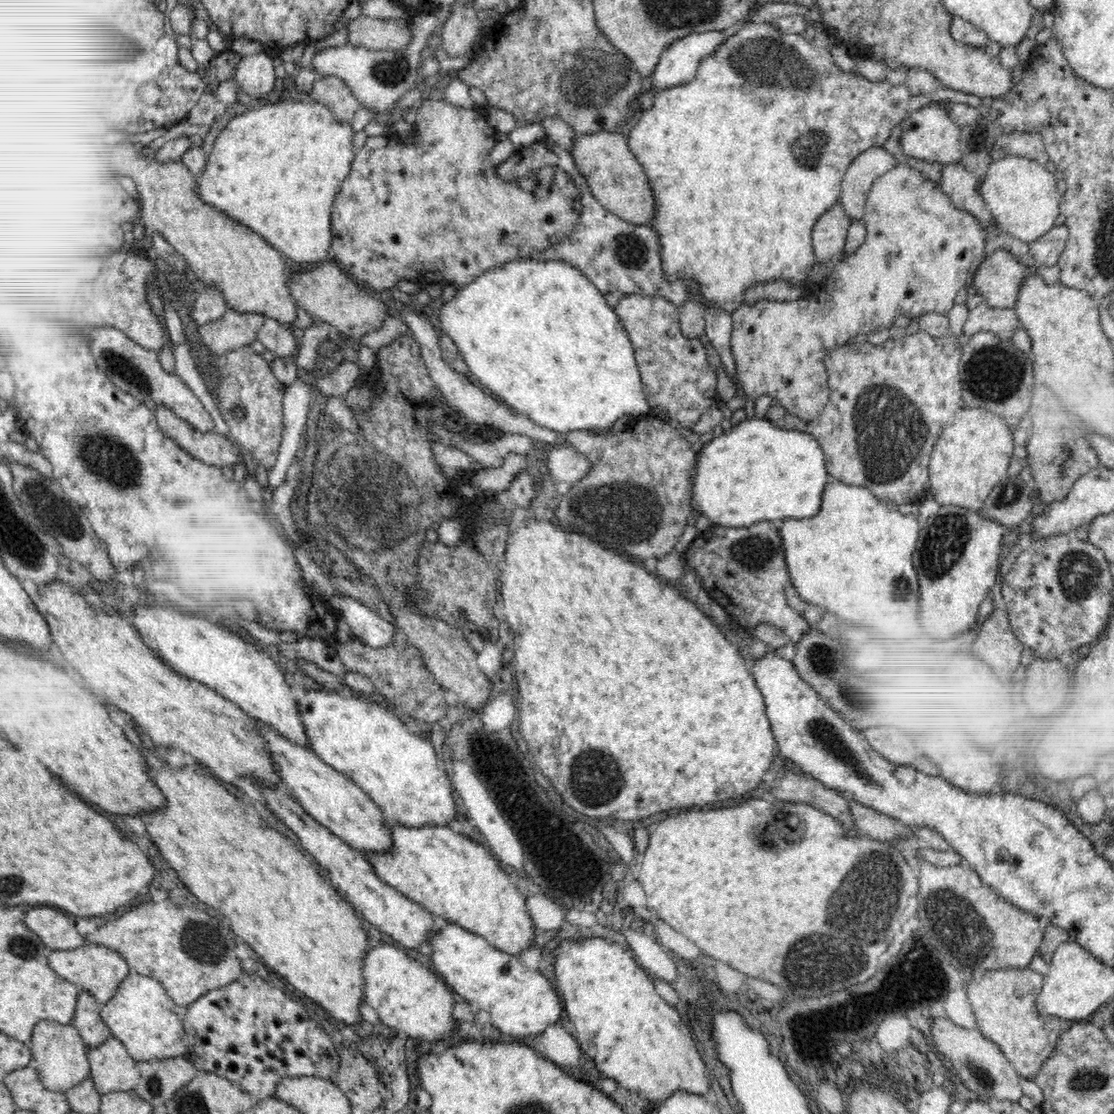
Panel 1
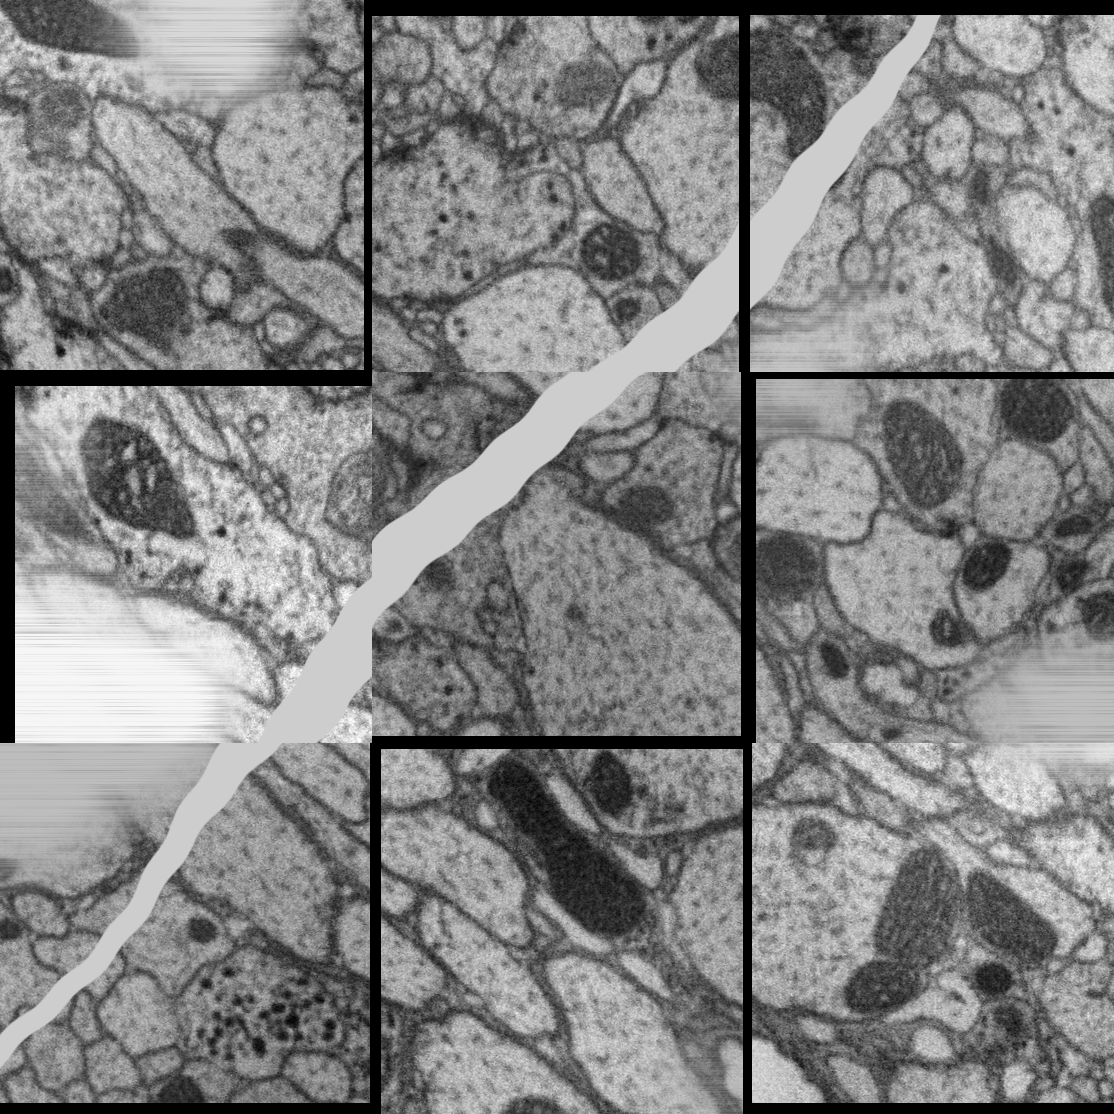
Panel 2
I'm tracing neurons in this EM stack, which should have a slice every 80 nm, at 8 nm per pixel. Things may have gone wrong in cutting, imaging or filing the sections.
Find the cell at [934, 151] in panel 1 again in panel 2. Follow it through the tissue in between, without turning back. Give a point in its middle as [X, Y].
[947, 146]

